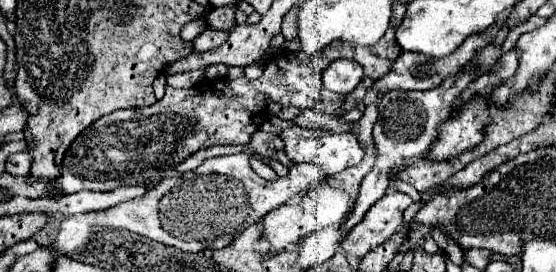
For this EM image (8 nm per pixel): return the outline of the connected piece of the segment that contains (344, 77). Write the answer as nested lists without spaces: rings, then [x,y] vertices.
[[[342,58],[332,62],[324,72],[324,88],[336,94],[348,94],[360,84],[362,76],[364,72],[358,62]]]

